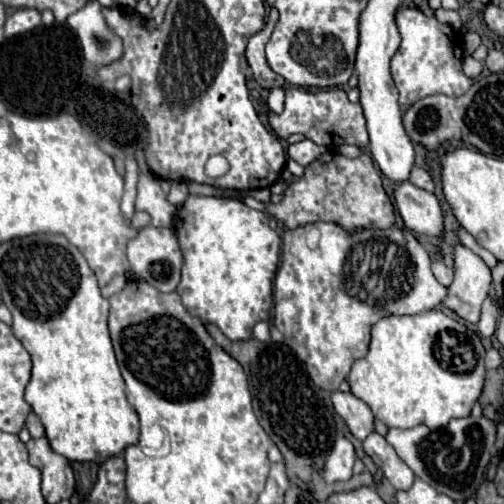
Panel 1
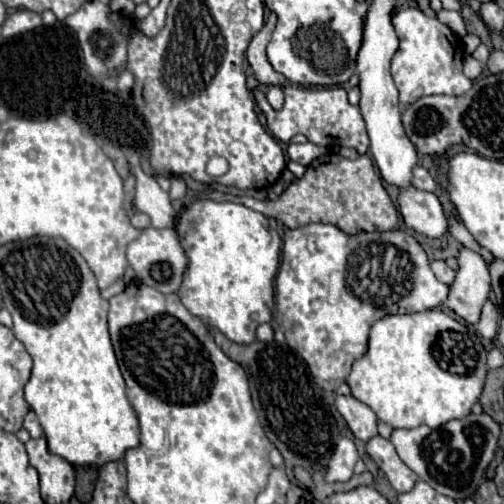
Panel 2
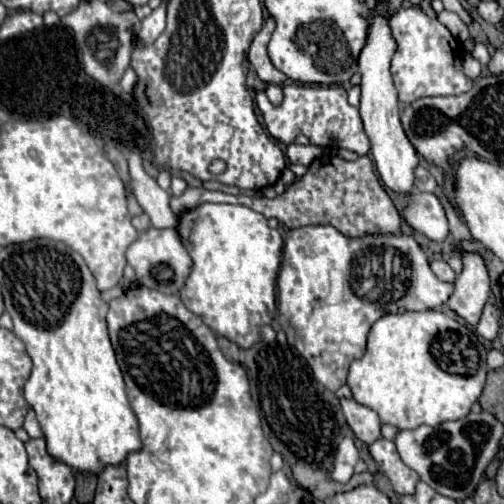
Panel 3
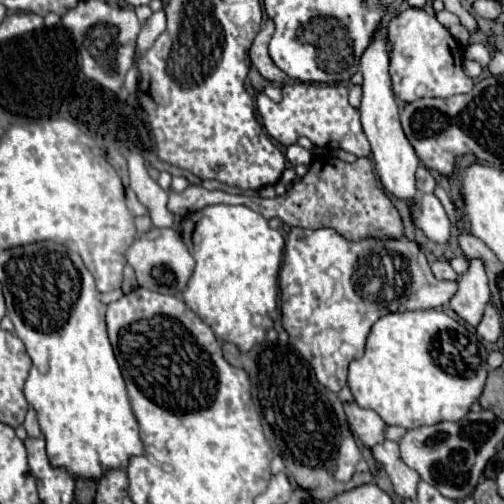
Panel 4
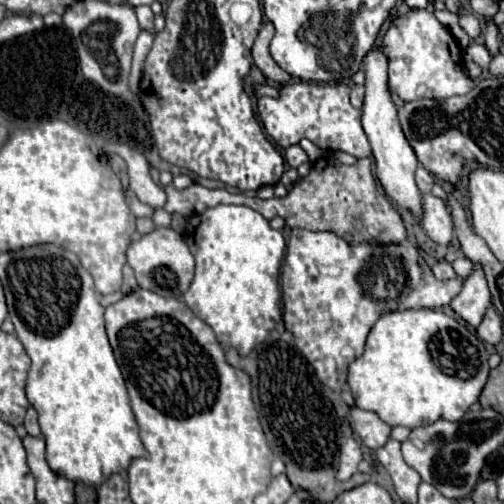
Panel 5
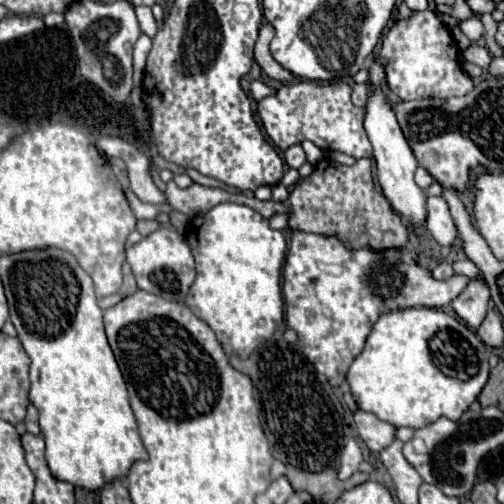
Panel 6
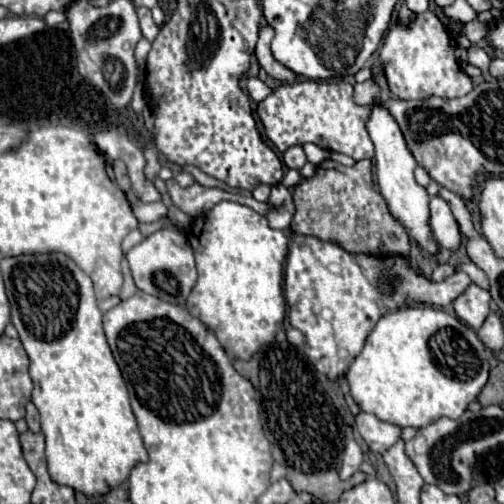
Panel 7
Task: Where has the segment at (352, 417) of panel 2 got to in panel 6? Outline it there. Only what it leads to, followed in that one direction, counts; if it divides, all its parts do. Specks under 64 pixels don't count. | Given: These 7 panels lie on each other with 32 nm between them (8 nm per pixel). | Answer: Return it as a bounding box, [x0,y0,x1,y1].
[354,410,396,452]

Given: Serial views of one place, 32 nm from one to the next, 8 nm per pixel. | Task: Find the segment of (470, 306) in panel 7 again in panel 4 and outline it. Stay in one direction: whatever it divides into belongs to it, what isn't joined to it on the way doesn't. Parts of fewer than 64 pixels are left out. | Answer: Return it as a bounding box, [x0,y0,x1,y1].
[450,260,490,326]

